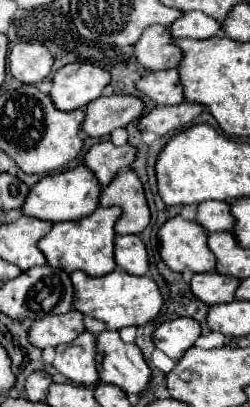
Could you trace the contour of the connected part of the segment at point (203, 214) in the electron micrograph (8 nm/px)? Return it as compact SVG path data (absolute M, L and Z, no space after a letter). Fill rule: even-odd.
M202 202L196 206L196 222L206 228L210 234L212 232L230 232L234 226L234 218L230 214L230 204L228 202Z

